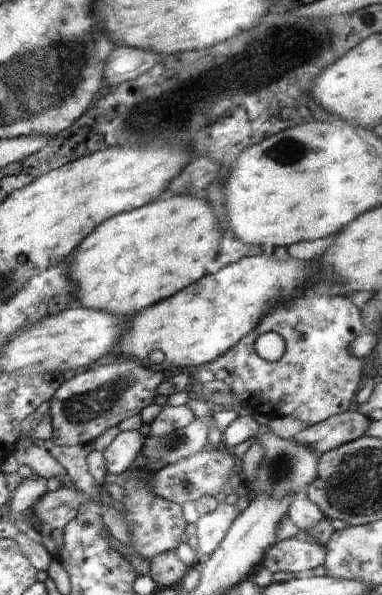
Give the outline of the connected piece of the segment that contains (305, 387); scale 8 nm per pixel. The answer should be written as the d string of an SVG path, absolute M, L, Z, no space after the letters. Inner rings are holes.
M316 291L302 292L266 312L264 318L228 352L203 365L202 368L210 370L216 379L230 386L237 405L244 408L252 406L254 410L260 412L260 415L269 418L293 416L310 426L348 411L355 405L357 391L361 388L362 364L358 357L351 354L349 346L365 330L366 327L360 318L360 310L348 297L340 295L331 297ZM267 332L280 334L285 342L285 353L276 362L266 362L255 351L256 338Z

